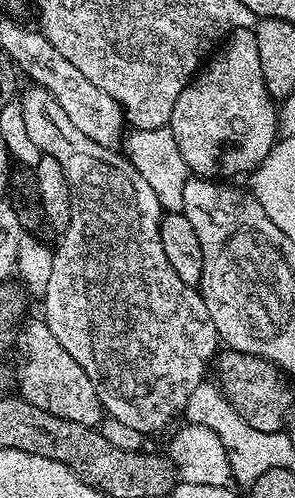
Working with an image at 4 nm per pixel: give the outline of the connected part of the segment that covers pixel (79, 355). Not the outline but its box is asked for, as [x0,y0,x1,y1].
[22,87,218,435]

